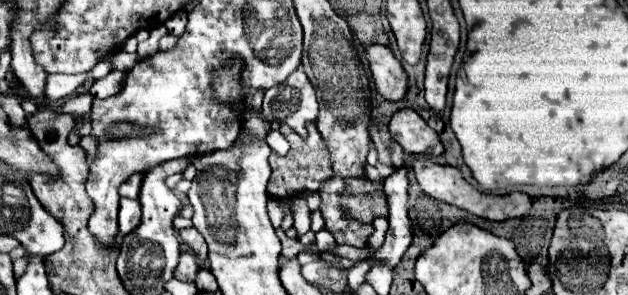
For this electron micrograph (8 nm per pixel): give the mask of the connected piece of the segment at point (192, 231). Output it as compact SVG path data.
M192 226L192 228L186 228L186 230L180 230L178 236L180 236L182 244L186 244L186 248L192 250L192 252L200 258L200 262L206 260L206 252L208 252L208 250L206 250L206 242L204 242L202 234L200 234L194 226Z

